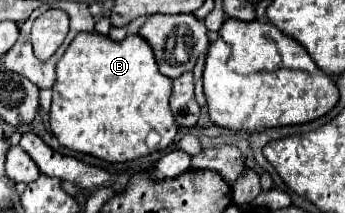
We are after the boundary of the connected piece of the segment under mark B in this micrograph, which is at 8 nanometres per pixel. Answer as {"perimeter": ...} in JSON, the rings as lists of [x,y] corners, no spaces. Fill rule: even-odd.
{"perimeter":[[[95,31],[79,33],[57,63],[57,79],[51,91],[51,131],[57,141],[71,151],[87,153],[109,163],[125,163],[167,149],[177,135],[177,123],[169,109],[171,79],[159,73],[151,47],[145,39],[139,39],[139,35],[127,35],[123,41],[113,41],[109,35],[99,35]],[[151,133],[159,135],[159,143],[151,145],[147,141]]]}

